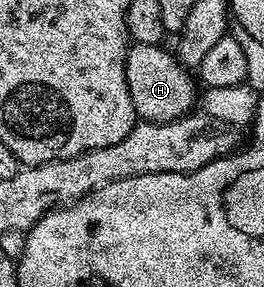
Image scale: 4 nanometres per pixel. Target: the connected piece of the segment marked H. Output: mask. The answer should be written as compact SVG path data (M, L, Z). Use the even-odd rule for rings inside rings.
M133 43L124 61L130 102L134 102L136 115L141 121L149 124L169 124L172 120L189 115L197 107L198 84L193 73L163 46ZM194 106L195 108L192 108Z

